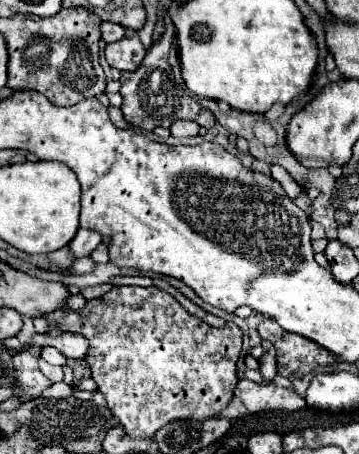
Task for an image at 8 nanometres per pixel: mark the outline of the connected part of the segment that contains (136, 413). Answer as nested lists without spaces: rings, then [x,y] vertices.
[[[155,286],[111,288],[103,298],[87,300],[81,312],[59,308],[59,312],[51,312],[51,316],[45,318],[61,332],[75,332],[87,338],[89,350],[85,354],[85,362],[91,368],[91,378],[95,380],[97,390],[105,396],[109,410],[119,424],[125,426],[131,438],[153,438],[153,434],[171,420],[205,420],[217,416],[233,398],[233,390],[239,380],[235,370],[243,336],[239,326],[235,322],[227,322],[223,328],[213,328],[191,316],[171,294]]]

